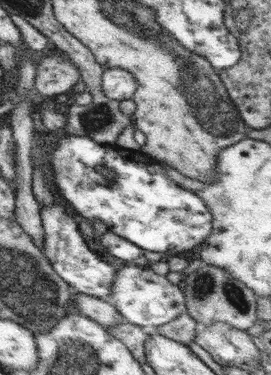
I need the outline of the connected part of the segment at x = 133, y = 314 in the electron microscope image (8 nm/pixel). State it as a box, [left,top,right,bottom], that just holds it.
[107,267,187,330]

